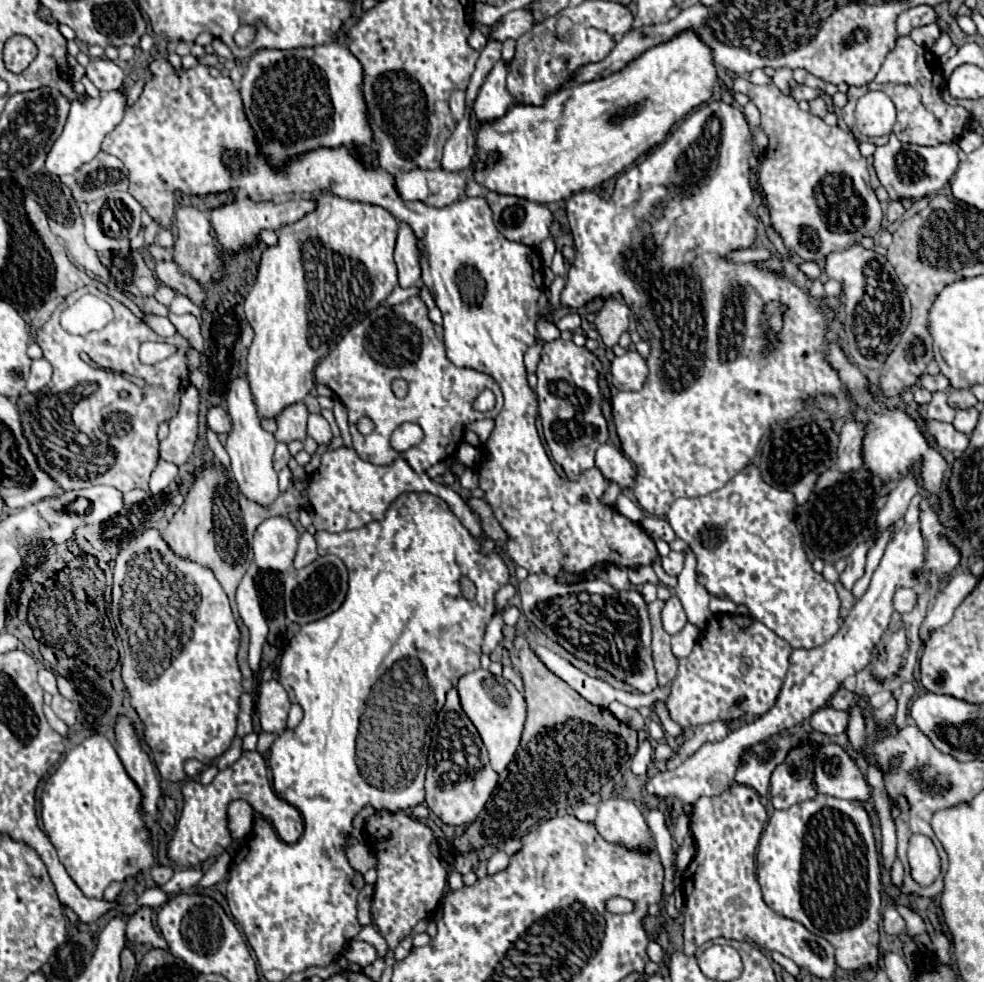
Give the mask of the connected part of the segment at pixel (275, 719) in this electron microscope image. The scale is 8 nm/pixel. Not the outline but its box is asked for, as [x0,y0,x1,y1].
[256,680,290,734]

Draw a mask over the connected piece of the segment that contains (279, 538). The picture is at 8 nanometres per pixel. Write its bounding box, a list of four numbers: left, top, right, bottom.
[252,516,298,574]

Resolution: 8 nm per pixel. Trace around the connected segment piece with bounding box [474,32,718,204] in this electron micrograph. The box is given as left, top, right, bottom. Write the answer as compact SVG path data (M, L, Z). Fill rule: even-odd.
M682 32L666 44L646 50L620 72L602 80L568 84L560 92L548 96L544 106L516 104L504 118L492 124L478 124L478 152L474 160L486 158L488 152L498 152L498 160L496 164L474 172L474 180L492 192L512 194L540 204L564 200L580 190L592 190L604 180L620 174L640 154L660 144L682 116L710 100L716 80L718 76L716 66L712 64L712 50L694 32Z

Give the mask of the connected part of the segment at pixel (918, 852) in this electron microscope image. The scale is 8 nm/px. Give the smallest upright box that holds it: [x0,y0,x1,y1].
[908,836,940,886]

